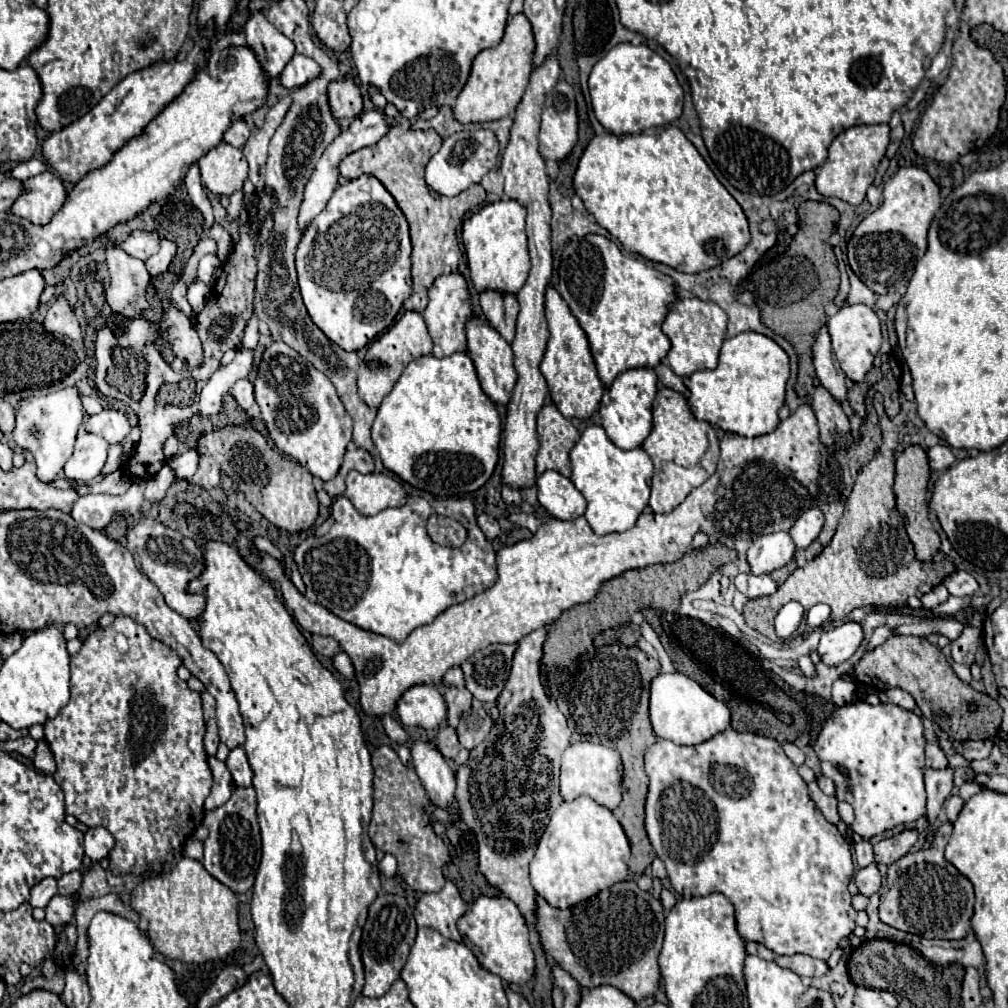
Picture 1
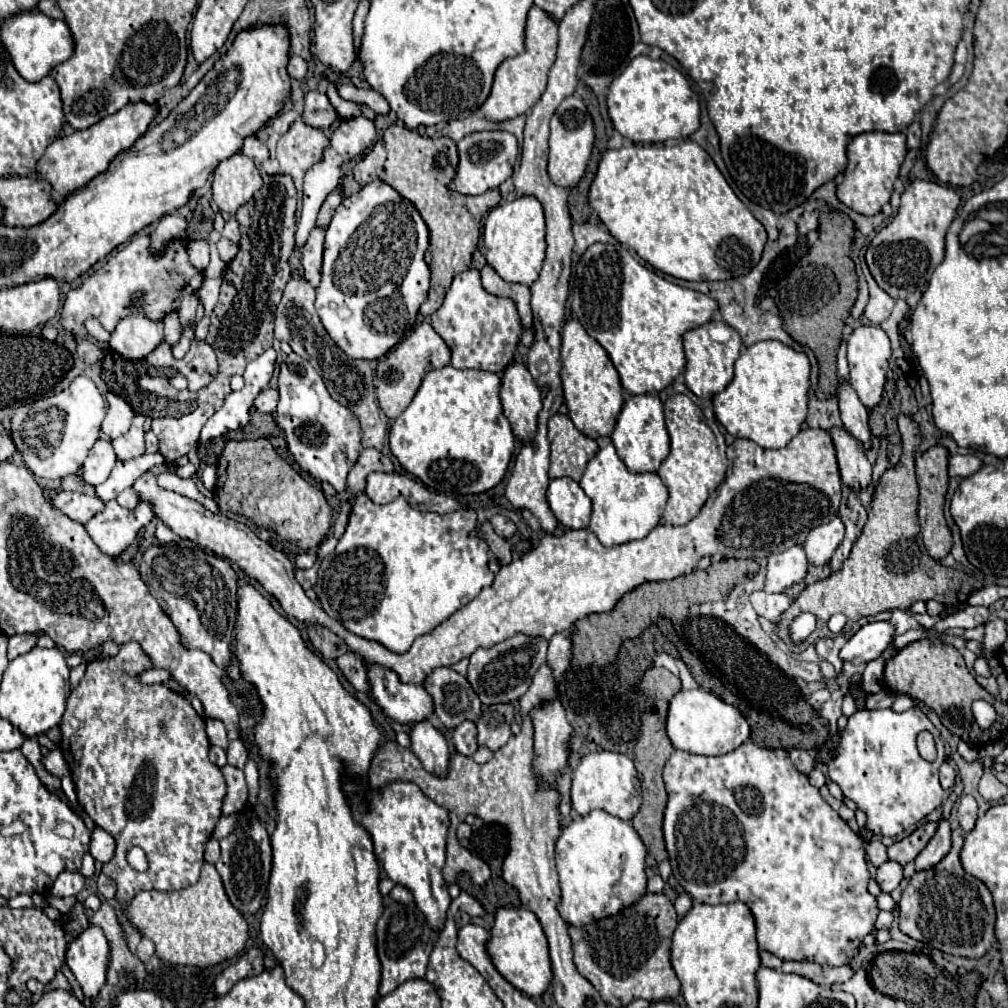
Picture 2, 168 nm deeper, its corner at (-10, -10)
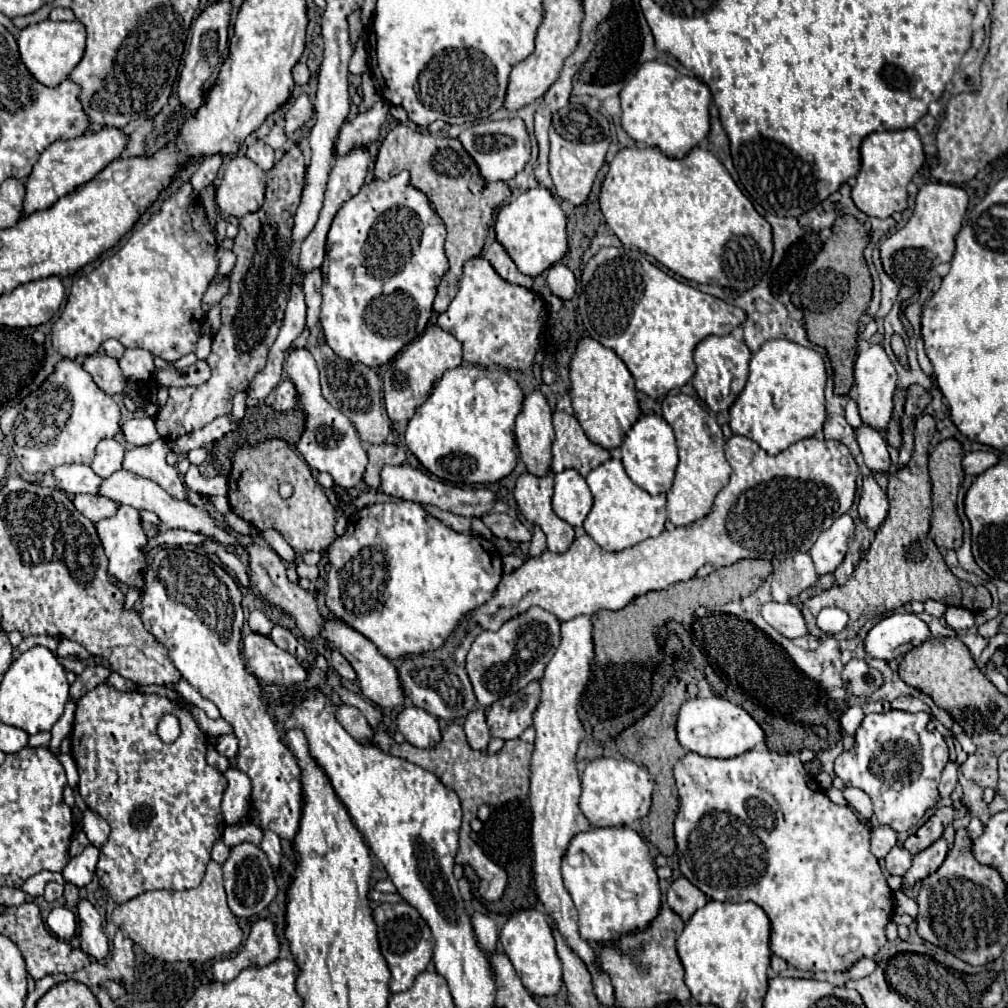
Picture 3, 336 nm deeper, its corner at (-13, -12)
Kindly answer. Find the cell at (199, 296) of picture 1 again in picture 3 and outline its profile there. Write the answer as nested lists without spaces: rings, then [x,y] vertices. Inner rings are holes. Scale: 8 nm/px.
[[[208,335],[200,337],[198,343],[196,343],[196,357],[198,357],[198,359],[208,359],[210,347],[212,347],[212,339],[210,339]]]

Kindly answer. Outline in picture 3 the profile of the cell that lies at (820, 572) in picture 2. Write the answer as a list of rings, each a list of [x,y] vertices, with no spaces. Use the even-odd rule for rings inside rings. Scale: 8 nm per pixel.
[[[822,575],[818,577],[818,581],[816,581],[815,585],[808,588],[809,589],[809,593],[810,593],[810,597],[813,596],[813,587],[815,589],[815,595],[824,591],[824,590],[828,590],[830,589],[830,587],[832,587],[832,585],[834,585],[835,581],[834,581],[834,575]]]

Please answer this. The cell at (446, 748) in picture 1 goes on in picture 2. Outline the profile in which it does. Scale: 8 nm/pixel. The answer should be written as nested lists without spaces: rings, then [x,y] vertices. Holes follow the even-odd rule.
[[[463,721],[455,733],[453,733],[453,743],[455,743],[455,749],[461,753],[461,755],[473,755],[477,751],[477,727],[473,721]]]

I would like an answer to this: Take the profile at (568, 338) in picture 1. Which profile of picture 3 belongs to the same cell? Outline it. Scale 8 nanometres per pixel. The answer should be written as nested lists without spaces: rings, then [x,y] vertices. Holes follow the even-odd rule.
[[[582,337],[570,359],[570,381],[574,415],[580,421],[586,437],[604,449],[620,447],[626,431],[640,417],[634,379],[622,359],[598,341]]]

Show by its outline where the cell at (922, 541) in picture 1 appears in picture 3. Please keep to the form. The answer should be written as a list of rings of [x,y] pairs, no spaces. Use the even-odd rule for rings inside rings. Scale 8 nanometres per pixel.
[[[946,439],[934,447],[934,451],[928,457],[928,473],[932,481],[932,517],[930,517],[930,537],[934,539],[938,549],[960,549],[962,545],[962,521],[956,513],[956,495],[960,489],[960,483],[964,479],[962,461],[964,449],[956,439]]]

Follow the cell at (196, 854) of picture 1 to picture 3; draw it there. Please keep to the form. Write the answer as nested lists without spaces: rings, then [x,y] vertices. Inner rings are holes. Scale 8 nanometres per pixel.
[[[220,839],[220,841],[216,841],[216,845],[214,845],[214,849],[212,849],[212,859],[222,865],[222,863],[228,859],[228,853],[230,853],[230,847],[224,845],[224,841]]]

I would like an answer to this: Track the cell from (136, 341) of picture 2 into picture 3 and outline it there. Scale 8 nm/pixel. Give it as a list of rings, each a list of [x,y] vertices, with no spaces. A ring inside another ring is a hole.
[[[126,349],[118,363],[128,379],[150,379],[154,371],[154,357],[148,349]]]

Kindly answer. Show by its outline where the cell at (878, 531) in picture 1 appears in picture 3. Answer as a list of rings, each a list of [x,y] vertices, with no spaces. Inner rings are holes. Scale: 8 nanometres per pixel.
[[[922,415],[916,419],[916,453],[912,455],[910,463],[898,469],[896,473],[890,475],[888,481],[888,503],[890,511],[884,523],[878,527],[874,541],[870,543],[866,555],[860,559],[856,565],[852,577],[844,587],[834,585],[832,589],[818,593],[804,601],[802,605],[802,615],[808,625],[808,633],[814,637],[824,637],[824,633],[816,627],[816,615],[824,607],[840,607],[848,613],[850,621],[846,631],[846,637],[854,637],[858,629],[872,617],[882,615],[884,611],[894,611],[906,603],[912,601],[926,601],[934,599],[940,601],[948,607],[964,607],[970,613],[984,611],[992,605],[990,591],[982,585],[972,585],[968,581],[960,581],[952,571],[946,567],[942,553],[934,545],[934,541],[928,535],[930,529],[930,515],[932,515],[932,503],[930,503],[930,477],[928,477],[928,447],[930,447],[930,437],[934,435],[936,425],[930,415]],[[918,451],[920,451],[920,461],[918,461]],[[924,457],[924,461],[922,461]]]

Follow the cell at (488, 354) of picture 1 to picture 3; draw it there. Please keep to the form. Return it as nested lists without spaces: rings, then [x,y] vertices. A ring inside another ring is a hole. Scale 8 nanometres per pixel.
[[[536,389],[524,397],[522,411],[516,417],[518,451],[530,473],[544,475],[550,469],[552,441],[552,411],[546,397]]]

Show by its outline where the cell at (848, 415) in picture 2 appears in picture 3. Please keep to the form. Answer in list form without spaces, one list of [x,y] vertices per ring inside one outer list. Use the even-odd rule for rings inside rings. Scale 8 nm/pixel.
[[[860,425],[856,429],[856,439],[864,455],[864,463],[872,473],[886,473],[890,467],[890,455],[886,451],[886,441],[880,431],[872,429],[870,425]]]

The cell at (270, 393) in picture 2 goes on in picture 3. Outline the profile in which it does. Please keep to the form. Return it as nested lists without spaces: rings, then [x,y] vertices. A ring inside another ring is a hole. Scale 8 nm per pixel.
[[[282,381],[276,387],[276,401],[274,401],[276,411],[290,411],[296,409],[296,389],[290,381]]]

